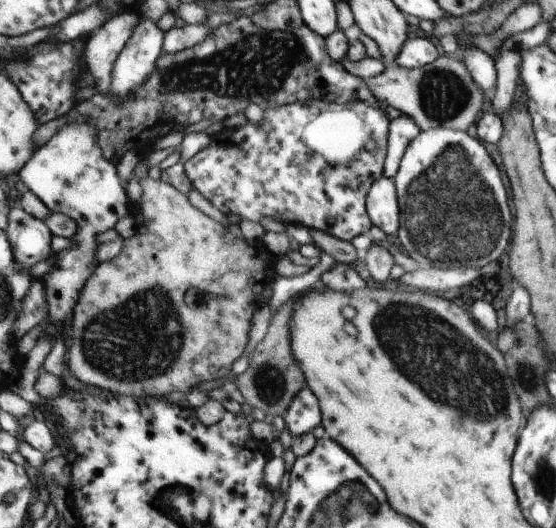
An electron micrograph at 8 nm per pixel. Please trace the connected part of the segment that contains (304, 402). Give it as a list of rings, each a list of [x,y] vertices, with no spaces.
[[[302,387],[301,391],[293,397],[293,401],[289,404],[288,411],[282,415],[282,419],[291,436],[312,432],[321,425],[318,401],[308,387]]]

